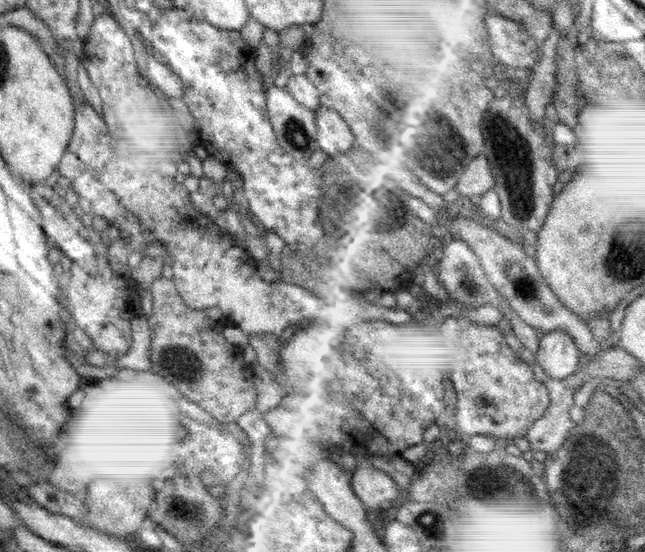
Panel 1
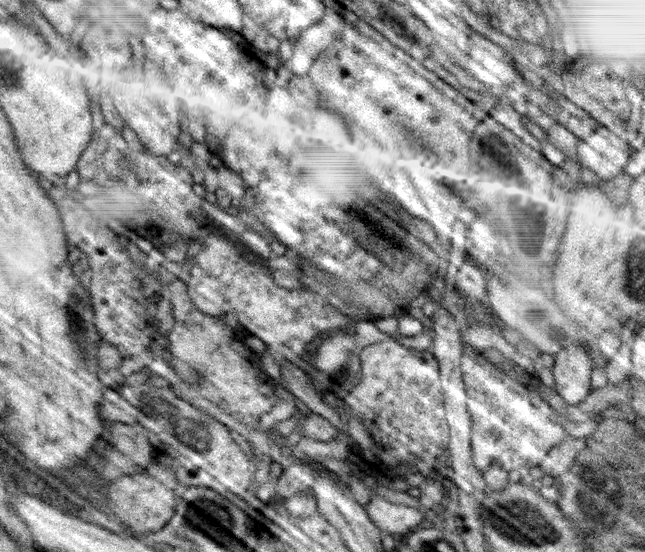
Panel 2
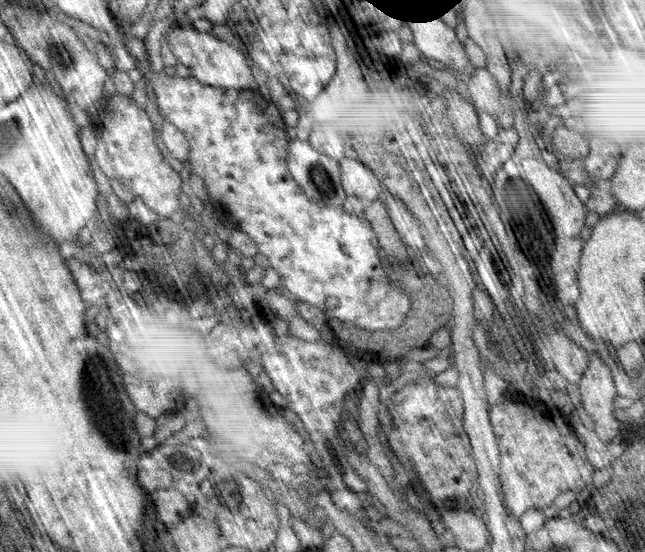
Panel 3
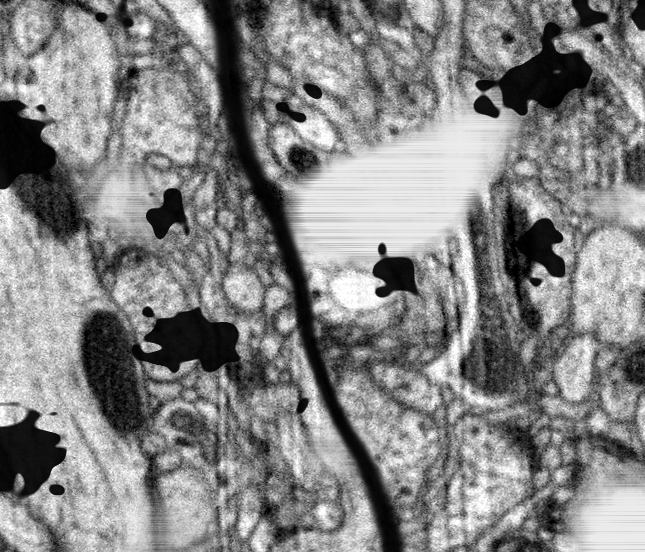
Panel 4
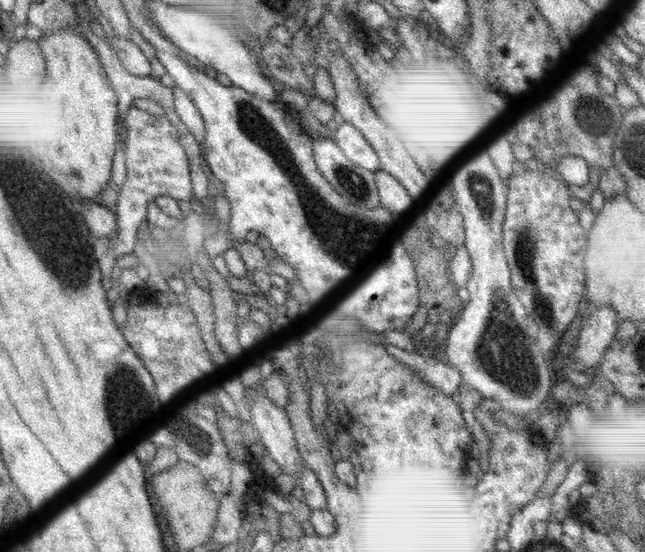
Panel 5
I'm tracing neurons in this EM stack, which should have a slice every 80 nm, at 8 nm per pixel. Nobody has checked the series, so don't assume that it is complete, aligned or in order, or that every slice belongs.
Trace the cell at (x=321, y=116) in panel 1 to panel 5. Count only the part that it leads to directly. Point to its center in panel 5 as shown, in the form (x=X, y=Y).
(x=392, y=196)

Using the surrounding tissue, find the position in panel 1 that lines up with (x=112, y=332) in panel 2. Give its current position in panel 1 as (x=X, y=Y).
(x=96, y=324)

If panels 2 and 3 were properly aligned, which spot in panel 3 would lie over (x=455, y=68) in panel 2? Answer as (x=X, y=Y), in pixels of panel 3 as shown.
(x=474, y=111)

